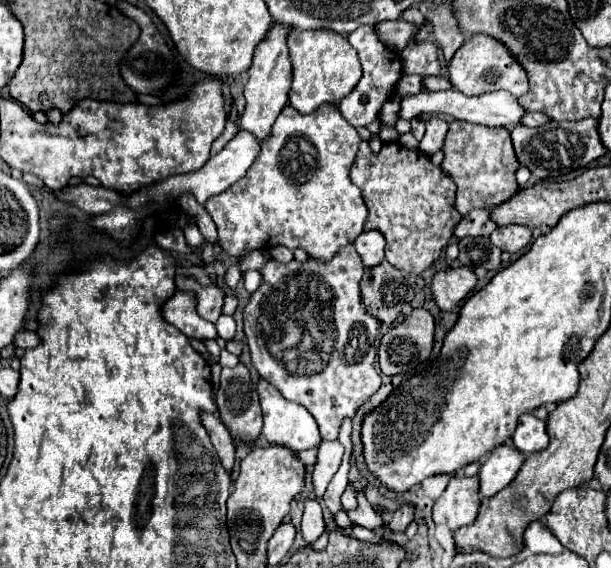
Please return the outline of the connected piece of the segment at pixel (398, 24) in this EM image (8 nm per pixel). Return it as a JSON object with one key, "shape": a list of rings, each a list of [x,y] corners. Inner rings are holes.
{"shape":[[[397,18],[397,20],[391,20],[391,22],[383,22],[383,24],[377,24],[375,26],[375,32],[379,36],[379,40],[383,40],[383,44],[387,44],[387,48],[395,50],[395,52],[401,52],[409,40],[413,40],[419,30],[425,26],[427,22],[423,24],[411,24],[403,18]]]}

